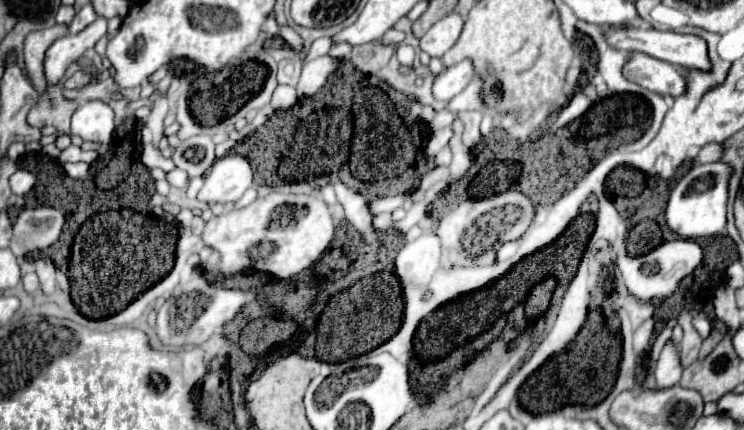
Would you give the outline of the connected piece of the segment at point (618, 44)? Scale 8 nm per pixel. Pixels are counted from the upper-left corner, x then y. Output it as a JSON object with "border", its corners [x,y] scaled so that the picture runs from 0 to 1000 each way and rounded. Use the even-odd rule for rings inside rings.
{"border":[[[812,65],[815,98],[831,116],[841,121],[866,121],[874,126],[884,140],[895,140],[911,158],[938,158],[938,163],[954,163],[952,126],[949,126],[949,98],[941,84],[927,84],[927,79],[909,79],[909,74],[892,74],[892,70],[879,70],[879,65]]]}

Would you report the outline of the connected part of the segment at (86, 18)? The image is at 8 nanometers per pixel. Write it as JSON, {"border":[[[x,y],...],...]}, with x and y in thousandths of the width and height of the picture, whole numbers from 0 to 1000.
{"border":[[[116,9],[116,14],[99,37],[99,47],[94,51],[94,79],[105,79],[105,74],[113,70],[118,56],[124,56],[129,42],[132,42],[132,33],[129,33],[129,23],[124,19],[124,9]]]}

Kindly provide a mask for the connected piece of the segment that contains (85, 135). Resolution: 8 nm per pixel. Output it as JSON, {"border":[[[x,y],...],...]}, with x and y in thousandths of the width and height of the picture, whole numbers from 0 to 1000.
{"border":[[[118,233],[108,242],[97,265],[97,312],[108,316],[110,326],[134,330],[137,340],[132,358],[140,358],[145,349],[153,298],[153,260],[140,233]]]}

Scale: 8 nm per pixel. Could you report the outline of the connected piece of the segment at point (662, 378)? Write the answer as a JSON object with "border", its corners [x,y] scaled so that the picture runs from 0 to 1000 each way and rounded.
{"border":[[[903,786],[892,800],[879,870],[882,870],[884,902],[898,902],[898,898],[911,893],[914,870],[917,870],[917,847],[911,837],[911,800]]]}

